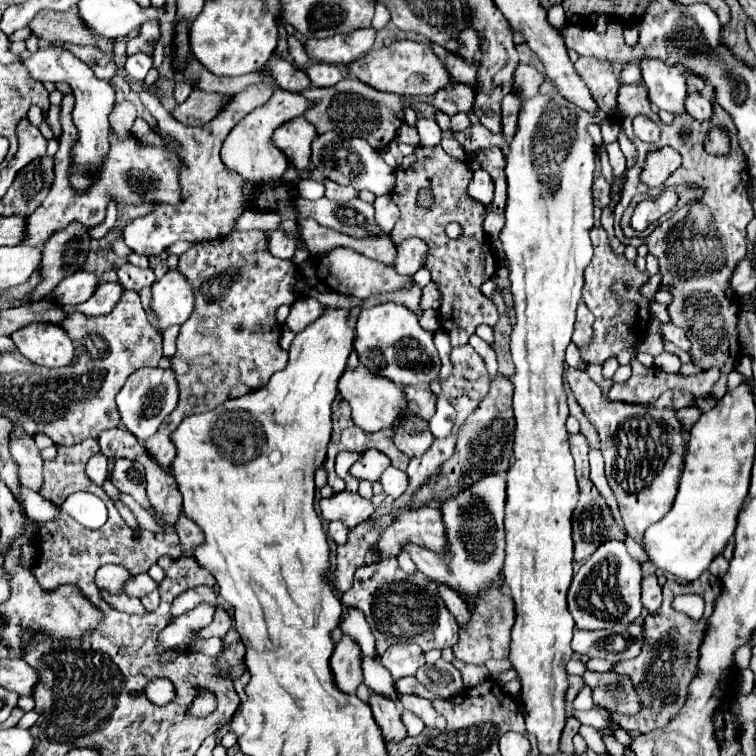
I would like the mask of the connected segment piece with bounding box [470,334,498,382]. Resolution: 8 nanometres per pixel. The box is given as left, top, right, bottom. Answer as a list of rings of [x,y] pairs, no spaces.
[[[476,334],[470,338],[470,346],[482,356],[482,360],[486,362],[486,368],[488,368],[488,374],[490,374],[490,382],[494,380],[494,376],[498,374],[498,362],[496,362],[496,352],[484,342],[480,340]]]

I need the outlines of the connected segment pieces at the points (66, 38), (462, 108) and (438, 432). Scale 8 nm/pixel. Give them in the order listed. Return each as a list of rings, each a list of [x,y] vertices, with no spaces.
[[[40,10],[34,20],[28,24],[34,36],[46,40],[46,42],[70,42],[80,46],[96,46],[96,40],[100,40],[92,30],[88,30],[82,20],[78,18],[76,10],[68,12],[54,12],[54,10]]]
[[[450,80],[444,88],[440,88],[432,98],[430,104],[436,110],[446,112],[448,116],[458,112],[472,112],[472,100],[476,92],[472,92],[472,86],[458,84],[456,80]]]
[[[438,396],[436,412],[429,421],[430,430],[435,438],[445,438],[449,435],[455,418],[456,411],[449,403],[449,400],[444,396]]]

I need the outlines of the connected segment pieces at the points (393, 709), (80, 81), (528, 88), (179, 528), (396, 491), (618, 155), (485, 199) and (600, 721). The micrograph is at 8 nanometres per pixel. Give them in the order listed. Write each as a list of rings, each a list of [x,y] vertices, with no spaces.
[[[370,692],[370,708],[374,712],[374,720],[382,730],[384,740],[400,740],[400,736],[406,734],[406,728],[400,720],[400,710],[396,702],[388,696]]]
[[[54,46],[38,50],[24,64],[26,64],[26,68],[28,68],[28,72],[34,80],[40,80],[40,82],[68,82],[72,86],[72,92],[76,96],[76,106],[74,106],[74,112],[72,112],[72,120],[74,120],[74,126],[78,130],[78,140],[74,142],[74,146],[70,150],[72,166],[68,170],[68,180],[70,180],[70,186],[76,194],[84,194],[94,184],[94,176],[96,176],[96,172],[102,170],[104,158],[108,154],[108,136],[110,136],[110,130],[112,130],[108,116],[116,106],[114,86],[106,80],[96,78],[94,72],[84,62],[80,62],[74,54],[70,54],[62,48],[54,48]]]
[[[518,64],[514,70],[514,86],[520,98],[532,98],[540,93],[545,77],[532,66]]]
[[[182,516],[182,518],[180,518],[180,524],[176,524],[176,532],[178,532],[178,536],[180,536],[182,554],[184,554],[184,556],[192,556],[194,548],[204,542],[202,530],[200,530],[192,520],[188,520],[186,516]]]
[[[390,466],[390,468],[384,470],[384,474],[380,476],[380,482],[382,482],[384,494],[388,494],[392,498],[398,498],[408,488],[408,476],[406,476],[406,472],[402,472],[402,470],[394,468],[394,466]]]
[[[612,142],[606,146],[606,152],[608,152],[608,158],[610,158],[610,164],[614,168],[614,174],[620,176],[624,172],[624,166],[626,166],[626,160],[624,160],[624,154],[618,146],[618,142]]]
[[[480,168],[480,170],[474,172],[472,184],[468,186],[468,194],[470,194],[474,200],[482,202],[484,206],[488,206],[488,204],[492,202],[492,196],[494,196],[494,182],[492,182],[492,178],[488,176],[486,170]]]
[[[590,708],[590,710],[586,710],[586,712],[582,712],[582,710],[572,710],[572,716],[576,716],[582,724],[590,724],[590,726],[594,726],[594,728],[598,728],[598,730],[602,730],[602,728],[616,730],[616,728],[618,728],[610,718],[604,718],[596,708]]]

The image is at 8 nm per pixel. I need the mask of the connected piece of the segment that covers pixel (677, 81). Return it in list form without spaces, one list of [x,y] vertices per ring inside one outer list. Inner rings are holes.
[[[642,58],[640,60],[642,80],[648,88],[648,98],[658,108],[666,108],[672,114],[684,112],[686,80],[680,76],[676,66],[668,66],[662,60]]]

